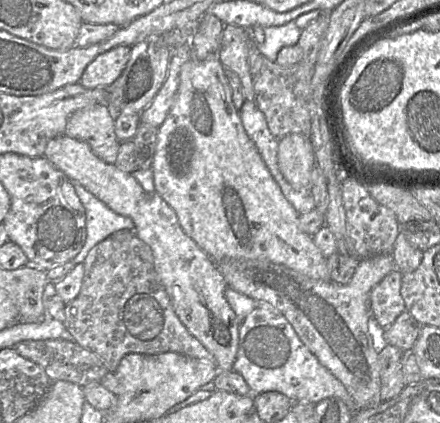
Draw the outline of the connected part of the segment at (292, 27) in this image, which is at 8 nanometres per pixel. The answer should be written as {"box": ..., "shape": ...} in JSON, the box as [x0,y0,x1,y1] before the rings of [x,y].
{"box":[257,21,302,62],"shape":[[[290,21],[281,26],[271,26],[263,28],[264,41],[257,45],[258,51],[263,57],[271,62],[275,62],[279,51],[288,46],[298,43],[302,30],[295,21]]]}

